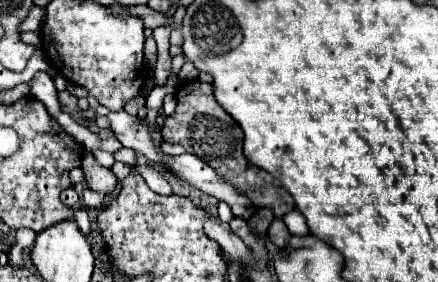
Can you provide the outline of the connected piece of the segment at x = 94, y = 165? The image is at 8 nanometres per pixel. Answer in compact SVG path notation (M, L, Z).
M84 153L84 161L82 161L82 169L86 175L86 183L90 189L94 191L102 191L102 193L110 193L116 187L116 177L110 169L102 167L92 153Z

